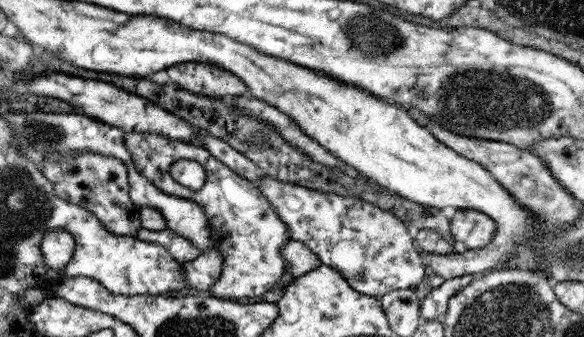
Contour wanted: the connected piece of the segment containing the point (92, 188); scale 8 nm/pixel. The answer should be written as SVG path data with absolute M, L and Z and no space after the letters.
M84 152L70 157L60 156L53 163L45 162L40 171L51 182L58 197L92 212L109 232L129 237L139 229L138 208L128 196L129 172L122 160L101 153Z

